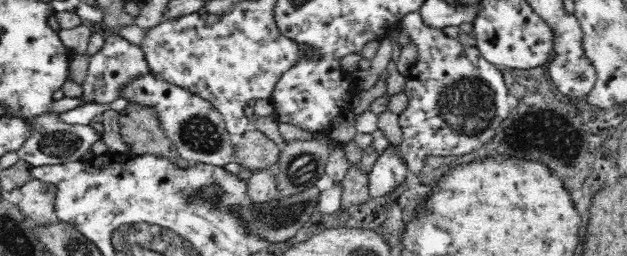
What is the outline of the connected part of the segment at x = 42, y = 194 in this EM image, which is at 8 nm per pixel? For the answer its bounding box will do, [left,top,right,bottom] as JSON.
[17,178,58,226]

